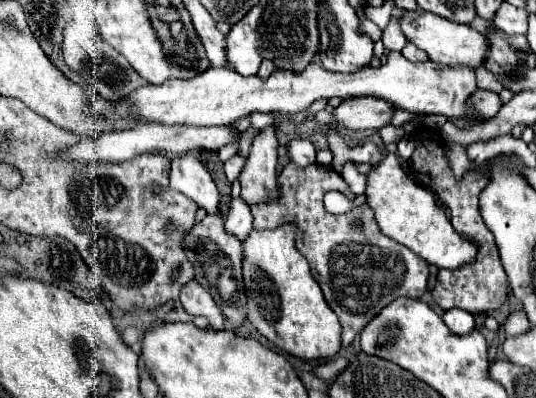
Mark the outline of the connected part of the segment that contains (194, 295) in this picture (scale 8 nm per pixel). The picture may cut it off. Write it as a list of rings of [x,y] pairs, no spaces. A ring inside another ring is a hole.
[[[196,279],[190,281],[190,283],[186,283],[182,287],[180,301],[182,301],[184,309],[190,315],[202,315],[202,317],[206,317],[210,321],[210,327],[212,329],[222,329],[222,323],[224,323],[222,311],[212,301],[210,293],[206,293],[206,289],[202,289],[202,285],[196,283]]]

